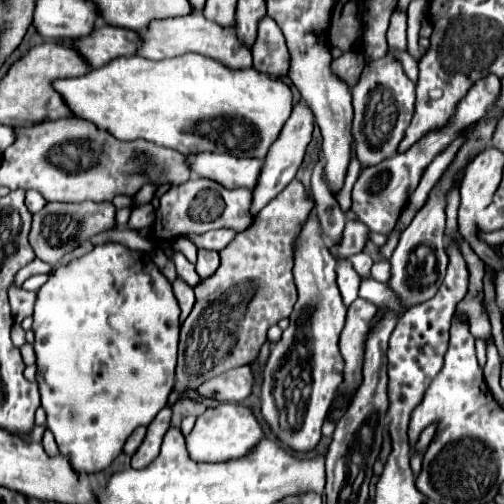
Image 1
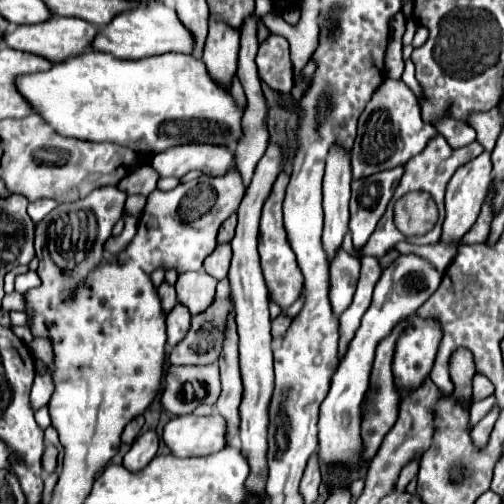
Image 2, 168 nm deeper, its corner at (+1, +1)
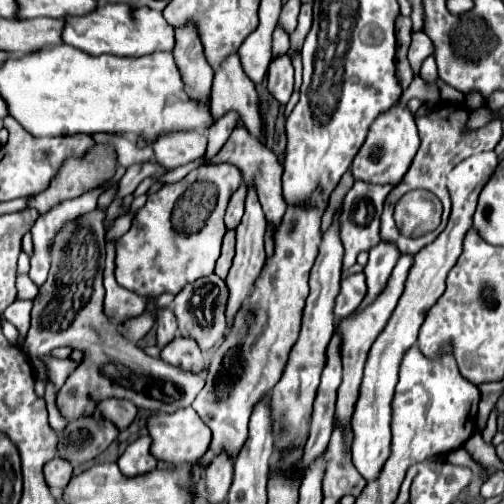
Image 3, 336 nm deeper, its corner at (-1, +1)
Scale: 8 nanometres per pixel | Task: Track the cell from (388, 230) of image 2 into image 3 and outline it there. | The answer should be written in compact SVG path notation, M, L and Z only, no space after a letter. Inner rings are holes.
M439 102L435 104L435 108L431 108L431 112L427 116L417 116L417 130L419 130L419 138L421 138L421 148L419 152L415 154L413 158L413 164L409 168L409 172L405 174L403 182L399 186L395 186L387 200L385 200L385 210L383 210L383 216L381 216L381 238L387 240L387 242L395 242L399 246L399 250L403 254L417 254L423 246L431 244L439 234L445 229L449 215L451 212L451 200L449 192L447 192L447 174L453 170L453 166L461 160L465 160L467 156L471 154L477 154L477 152L485 152L485 150L493 150L501 136L503 136L503 128L501 128L501 120L495 118L491 122L487 122L483 128L479 128L477 132L473 130L467 130L467 122L469 122L469 116L471 116L471 110L467 108L461 108L457 104L449 104L449 102ZM415 188L423 188L423 190L429 190L433 192L442 203L443 213L441 224L437 230L433 232L427 232L425 236L421 238L407 238L403 236L397 226L395 226L395 220L393 220L393 208L395 208L395 202L409 190L415 190Z

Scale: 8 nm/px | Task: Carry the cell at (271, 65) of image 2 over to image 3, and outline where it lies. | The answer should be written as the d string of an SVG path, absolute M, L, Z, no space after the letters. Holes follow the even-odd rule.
M287 56L275 58L267 72L267 88L275 100L287 104L293 92L293 64Z

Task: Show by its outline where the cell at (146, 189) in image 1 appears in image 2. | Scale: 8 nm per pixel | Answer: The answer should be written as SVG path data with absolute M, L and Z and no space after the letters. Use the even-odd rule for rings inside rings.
M187 144L169 148L153 156L151 166L161 178L165 176L181 178L191 170L199 170L207 176L221 176L227 174L229 170L235 170L233 150L209 144Z

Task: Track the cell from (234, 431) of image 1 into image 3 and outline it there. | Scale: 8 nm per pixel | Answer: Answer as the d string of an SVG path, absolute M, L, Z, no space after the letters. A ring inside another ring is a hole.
M183 408L173 414L151 414L147 418L147 432L151 436L151 454L169 464L185 464L203 456L211 442L211 430L199 420L193 408Z

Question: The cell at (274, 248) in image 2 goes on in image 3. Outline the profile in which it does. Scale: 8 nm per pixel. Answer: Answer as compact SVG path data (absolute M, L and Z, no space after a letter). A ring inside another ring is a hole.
M235 128L233 134L229 136L229 140L223 144L223 148L221 148L213 158L203 156L203 158L199 158L199 162L191 162L191 166L181 166L179 170L171 170L171 172L167 172L167 174L161 178L161 182L165 182L165 184L179 182L179 180L183 180L183 176L187 176L187 174L189 174L191 170L195 170L195 168L199 168L199 166L203 166L203 164L219 164L219 162L231 162L231 164L235 164L235 166L241 170L243 180L245 180L245 182L251 182L251 186L255 186L257 198L259 198L259 202L261 202L261 206L263 206L263 212L265 212L265 218L277 226L277 224L281 222L281 216L285 214L285 208L287 208L287 204L285 204L285 200L283 200L283 194L281 194L281 174L283 174L283 166L279 164L277 156L275 156L267 146L263 146L259 140L255 140L245 128Z

